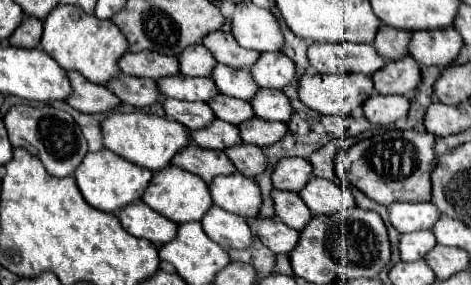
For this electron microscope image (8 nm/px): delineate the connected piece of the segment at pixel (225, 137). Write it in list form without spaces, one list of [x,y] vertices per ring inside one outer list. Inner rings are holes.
[[[213,119],[211,125],[207,125],[205,129],[191,131],[191,139],[203,149],[219,149],[219,151],[241,143],[237,127],[219,119]]]

